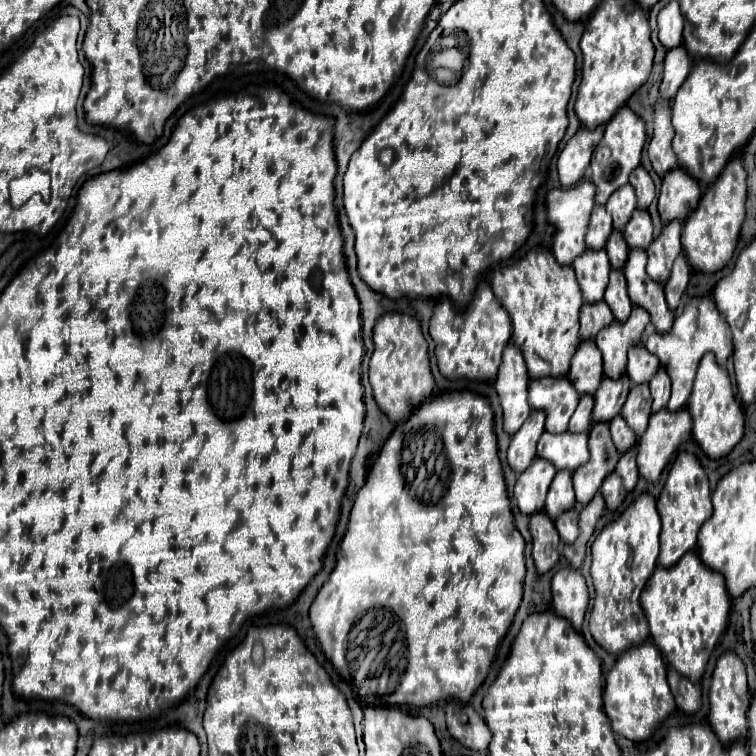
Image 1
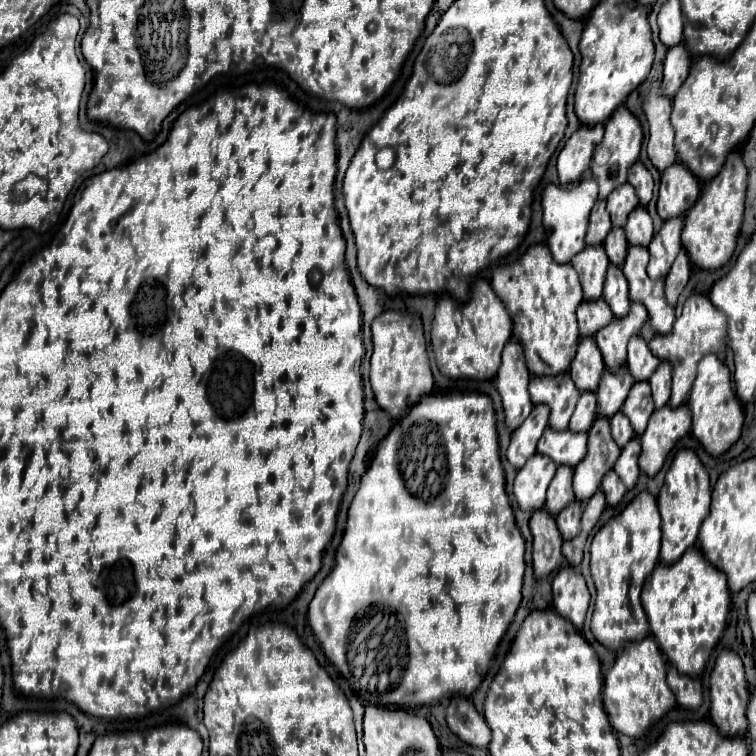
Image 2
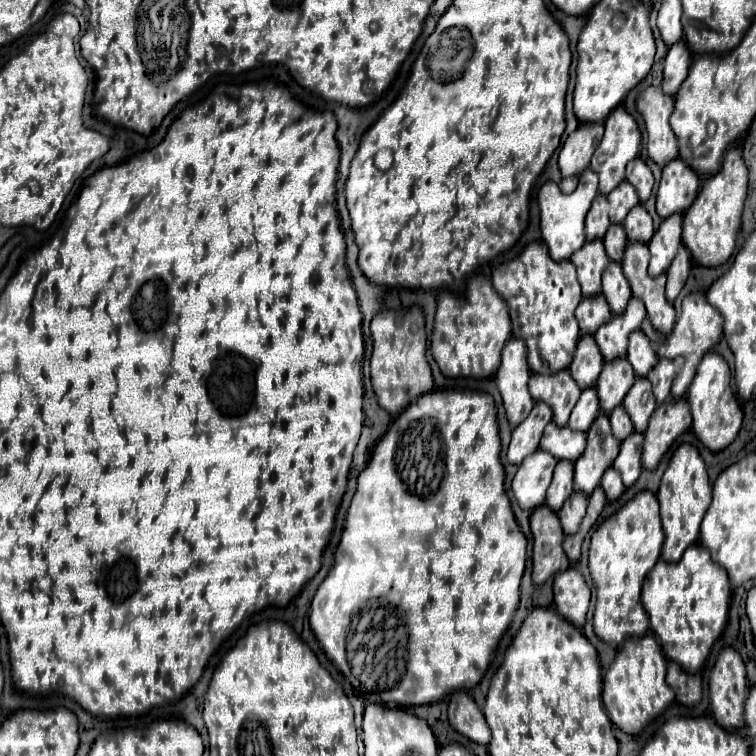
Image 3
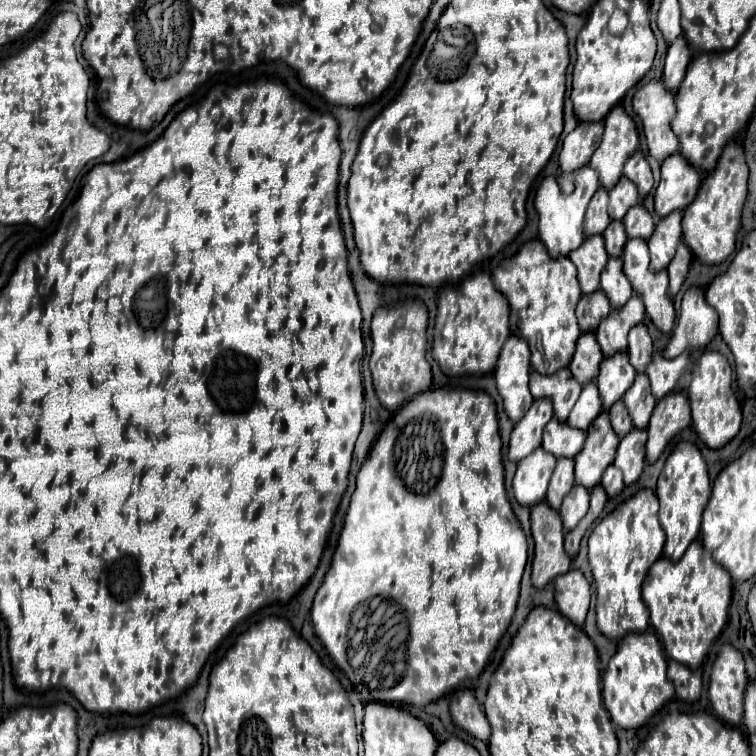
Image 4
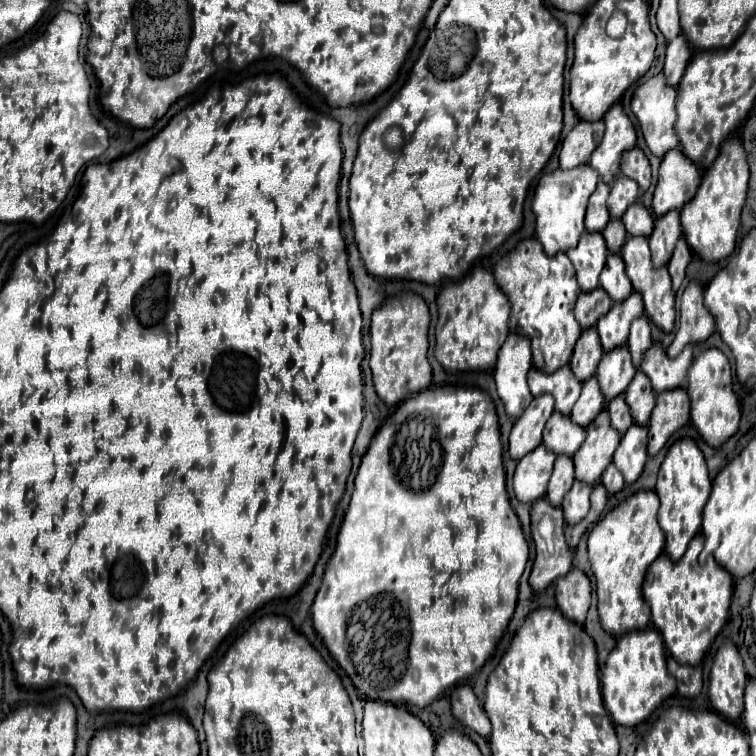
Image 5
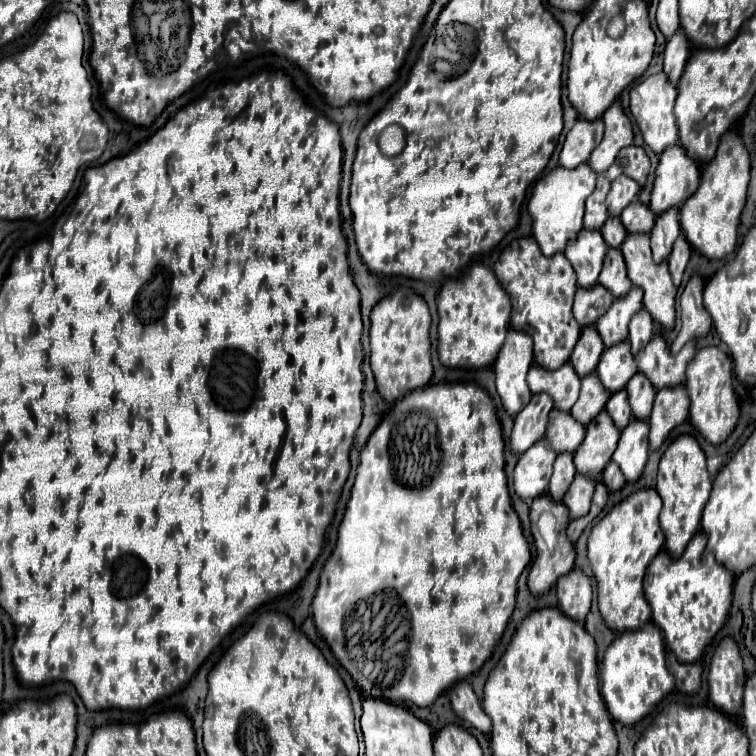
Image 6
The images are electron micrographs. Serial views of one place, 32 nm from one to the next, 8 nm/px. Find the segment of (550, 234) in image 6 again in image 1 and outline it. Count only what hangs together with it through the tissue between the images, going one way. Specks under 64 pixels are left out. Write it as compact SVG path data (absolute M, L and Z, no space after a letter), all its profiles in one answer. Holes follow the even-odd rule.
M582 180L572 188L550 188L546 192L546 220L548 224L556 226L556 232L552 236L552 252L558 264L572 264L572 260L586 250L584 236L588 230L590 212L596 204L594 198L596 198L596 186L592 180Z

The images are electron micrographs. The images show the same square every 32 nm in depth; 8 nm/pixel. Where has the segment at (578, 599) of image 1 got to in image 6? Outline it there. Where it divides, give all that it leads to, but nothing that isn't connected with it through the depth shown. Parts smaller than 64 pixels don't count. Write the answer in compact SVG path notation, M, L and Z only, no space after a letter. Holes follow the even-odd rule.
M574 568L568 574L560 576L556 584L556 594L558 594L558 606L566 616L572 616L576 622L584 622L590 602L592 602L592 584L590 578Z

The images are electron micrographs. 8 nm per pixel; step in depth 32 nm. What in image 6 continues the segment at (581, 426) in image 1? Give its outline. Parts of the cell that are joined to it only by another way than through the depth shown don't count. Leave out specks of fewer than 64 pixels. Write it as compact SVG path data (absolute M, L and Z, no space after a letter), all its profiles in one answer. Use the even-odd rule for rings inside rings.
M592 372L582 380L582 390L580 396L576 400L576 404L572 406L570 414L580 422L580 424L588 424L592 418L596 418L600 414L600 410L604 410L604 404L608 402L610 392L602 386L602 382L598 380L598 374Z

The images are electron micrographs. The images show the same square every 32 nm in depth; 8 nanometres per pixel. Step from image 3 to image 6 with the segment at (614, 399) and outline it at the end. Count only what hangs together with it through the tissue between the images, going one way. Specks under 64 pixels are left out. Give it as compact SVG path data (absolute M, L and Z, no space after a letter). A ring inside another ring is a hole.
M624 340L622 344L606 348L600 356L596 372L606 390L618 392L620 388L626 388L628 380L638 372L630 344Z

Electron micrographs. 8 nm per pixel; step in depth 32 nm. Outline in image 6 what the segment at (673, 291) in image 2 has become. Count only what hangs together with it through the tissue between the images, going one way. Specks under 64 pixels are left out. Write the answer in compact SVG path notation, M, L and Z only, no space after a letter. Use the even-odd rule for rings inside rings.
M680 234L678 240L674 242L674 248L668 256L668 266L670 266L670 272L672 272L672 278L674 278L674 284L680 286L680 280L684 276L684 270L688 266L688 260L690 260L690 244L688 240Z

